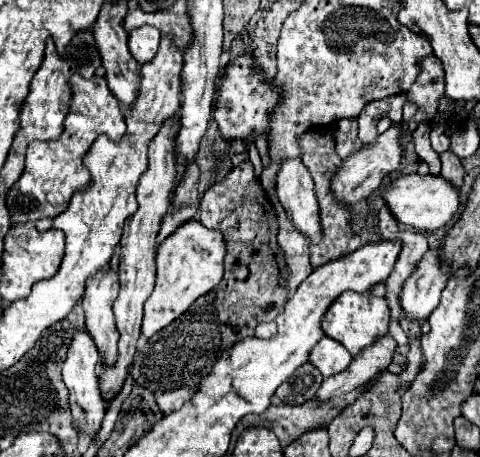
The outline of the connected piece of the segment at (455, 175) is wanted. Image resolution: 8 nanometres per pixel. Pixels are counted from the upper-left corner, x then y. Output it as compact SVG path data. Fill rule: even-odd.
M450 150L440 154L440 162L442 162L442 172L440 176L444 176L448 182L452 184L462 184L464 178L464 168L460 164L460 158L456 158Z

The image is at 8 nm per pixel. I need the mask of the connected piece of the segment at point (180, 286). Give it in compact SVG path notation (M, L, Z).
M190 220L186 224L182 224L172 236L168 236L156 252L156 284L154 284L154 292L150 294L150 298L144 304L144 322L142 322L142 334L146 338L152 338L156 332L160 332L162 328L166 328L168 324L172 324L178 316L182 316L196 298L204 296L206 292L210 292L212 288L216 288L216 284L220 284L224 268L222 268L222 260L224 260L224 252L226 252L226 244L220 232L216 230L208 230L204 228L198 220Z

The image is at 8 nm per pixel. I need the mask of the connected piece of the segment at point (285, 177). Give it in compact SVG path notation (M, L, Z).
M284 158L278 164L276 192L288 218L314 244L320 242L318 200L308 168L300 158Z

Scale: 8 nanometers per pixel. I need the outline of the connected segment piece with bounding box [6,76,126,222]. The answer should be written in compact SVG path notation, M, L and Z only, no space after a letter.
M72 76L70 84L72 84L72 104L68 108L68 116L64 120L64 132L60 134L60 140L28 144L28 148L26 148L26 168L24 168L22 176L16 180L16 184L8 190L6 206L8 206L12 222L30 222L30 220L34 222L34 220L40 220L40 218L58 216L62 212L62 200L66 200L68 203L76 192L76 188L88 187L90 174L83 164L83 158L84 154L88 152L88 148L92 146L92 142L100 134L106 134L110 140L118 142L122 138L122 134L126 132L126 122L124 122L124 116L120 112L120 102L112 96L104 78L94 76L94 78L86 80L82 76Z

